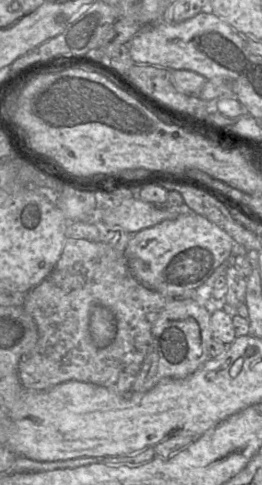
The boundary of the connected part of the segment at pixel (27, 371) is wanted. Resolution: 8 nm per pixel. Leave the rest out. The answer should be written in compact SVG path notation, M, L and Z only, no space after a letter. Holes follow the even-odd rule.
M66 238L61 256L58 262L56 263L55 267L53 268L53 270L44 280L42 280L37 286L32 288L27 293L25 298L23 308L25 312L33 319L34 323L36 324L38 338L32 350L20 361L18 365L17 373L21 385L25 389L44 391L60 383L67 382L70 380L76 380L80 382L92 383L106 387L109 390L120 395L129 394L130 390L132 390L133 383L141 368L149 344L151 342L152 325L156 320L158 314L171 299L174 298L169 298L139 282L129 270L124 252L119 252L103 242L91 242L86 239L80 239L80 238ZM95 305L101 305L108 308L113 313L116 320L116 327L117 327L116 336L114 340L107 347L104 348L99 348L95 346L90 335L90 330L89 330L90 311L92 307Z

